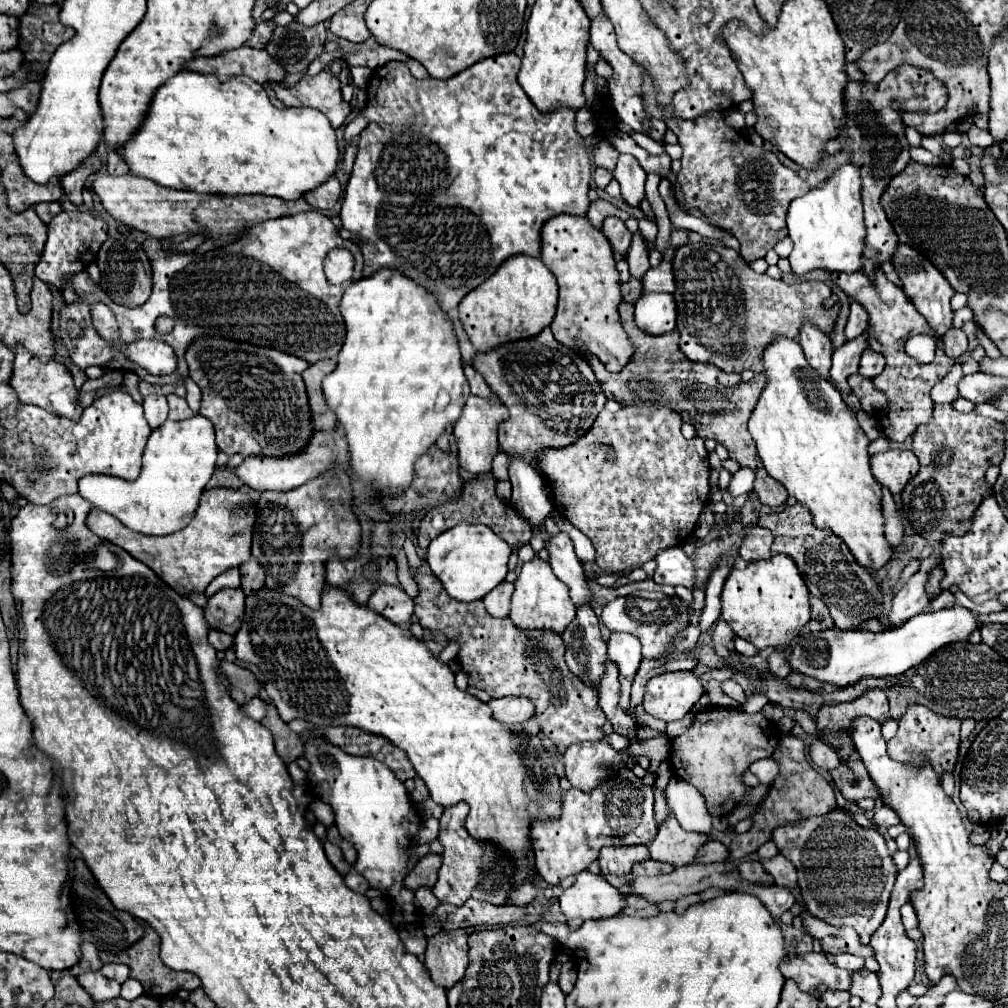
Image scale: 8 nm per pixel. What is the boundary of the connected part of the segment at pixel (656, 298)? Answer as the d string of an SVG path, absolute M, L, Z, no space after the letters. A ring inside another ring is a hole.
M644 293L636 303L636 325L650 335L662 335L676 327L676 301L670 293Z

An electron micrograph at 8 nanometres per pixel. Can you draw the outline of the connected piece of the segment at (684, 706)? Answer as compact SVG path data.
M694 671L662 673L648 681L644 709L666 723L680 721L702 697L704 687Z

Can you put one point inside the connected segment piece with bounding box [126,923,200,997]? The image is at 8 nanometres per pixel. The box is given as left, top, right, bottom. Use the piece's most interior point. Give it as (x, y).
(158, 980)

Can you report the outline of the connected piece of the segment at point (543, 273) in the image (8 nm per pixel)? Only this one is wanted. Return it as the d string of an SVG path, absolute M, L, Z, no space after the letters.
M518 255L516 259L508 259L492 279L486 279L472 295L464 297L460 303L460 323L468 333L474 349L478 353L486 353L496 349L508 341L520 341L538 335L544 327L548 327L556 315L558 303L558 285L554 275L544 267L540 259L532 259L528 255Z

